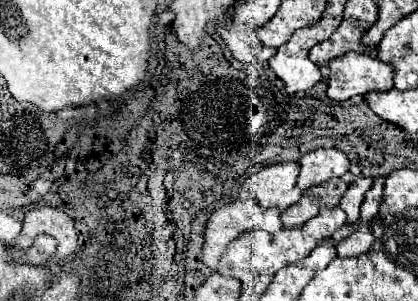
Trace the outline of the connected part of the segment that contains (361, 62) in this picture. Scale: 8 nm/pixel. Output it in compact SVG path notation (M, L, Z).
M349 52L329 64L329 88L331 100L349 100L355 94L383 92L393 88L393 68L381 64L381 60L357 52Z

